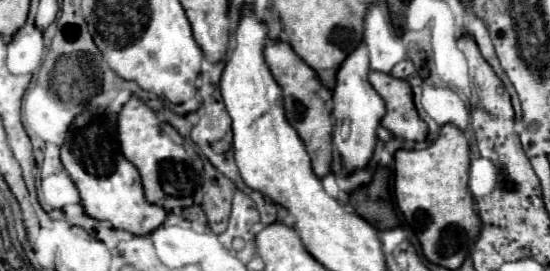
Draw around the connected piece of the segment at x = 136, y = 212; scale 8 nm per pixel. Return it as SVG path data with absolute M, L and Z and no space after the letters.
M85 108L85 112L73 120L69 136L61 146L61 164L75 182L83 212L87 216L95 220L107 220L113 228L129 230L137 236L153 232L167 218L167 212L161 206L149 204L145 200L139 170L121 154L117 140L117 114Z

